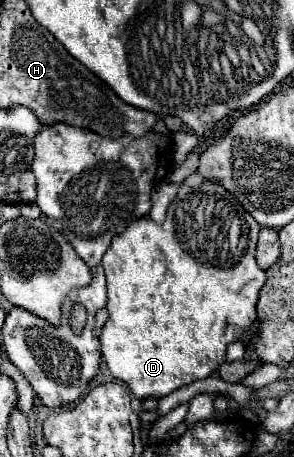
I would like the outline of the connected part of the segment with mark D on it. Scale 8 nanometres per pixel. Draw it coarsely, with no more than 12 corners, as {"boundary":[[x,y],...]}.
{"boundary":[[179,188],[101,260],[103,360],[137,398],[257,320],[261,226]]}

